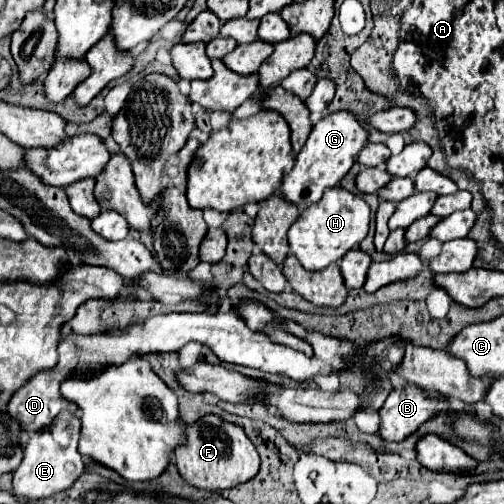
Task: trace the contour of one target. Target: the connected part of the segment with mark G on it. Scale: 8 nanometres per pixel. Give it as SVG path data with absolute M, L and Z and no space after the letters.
M339 111L333 115L323 117L311 131L305 147L299 151L295 159L293 171L283 177L279 193L285 201L297 205L299 209L305 209L313 203L317 203L325 189L339 185L339 181L347 175L347 171L353 167L357 153L367 143L367 131L363 125L355 119L349 111Z

